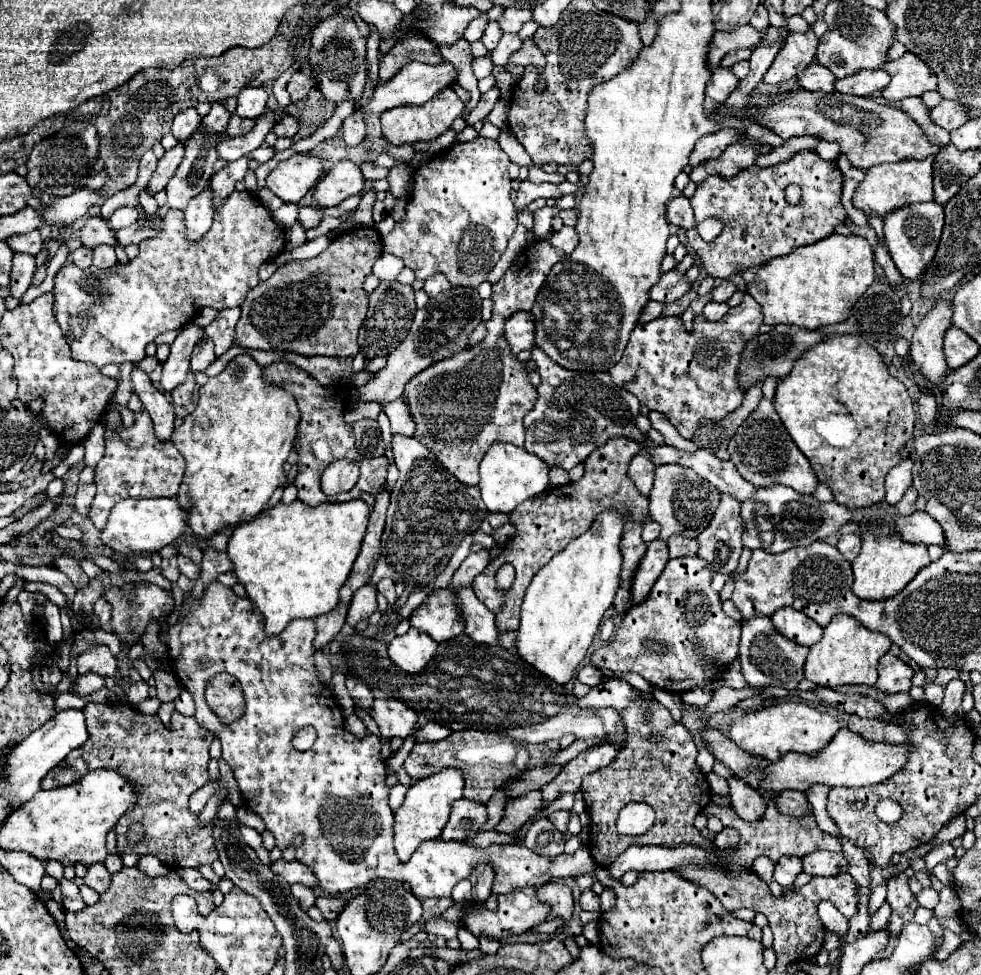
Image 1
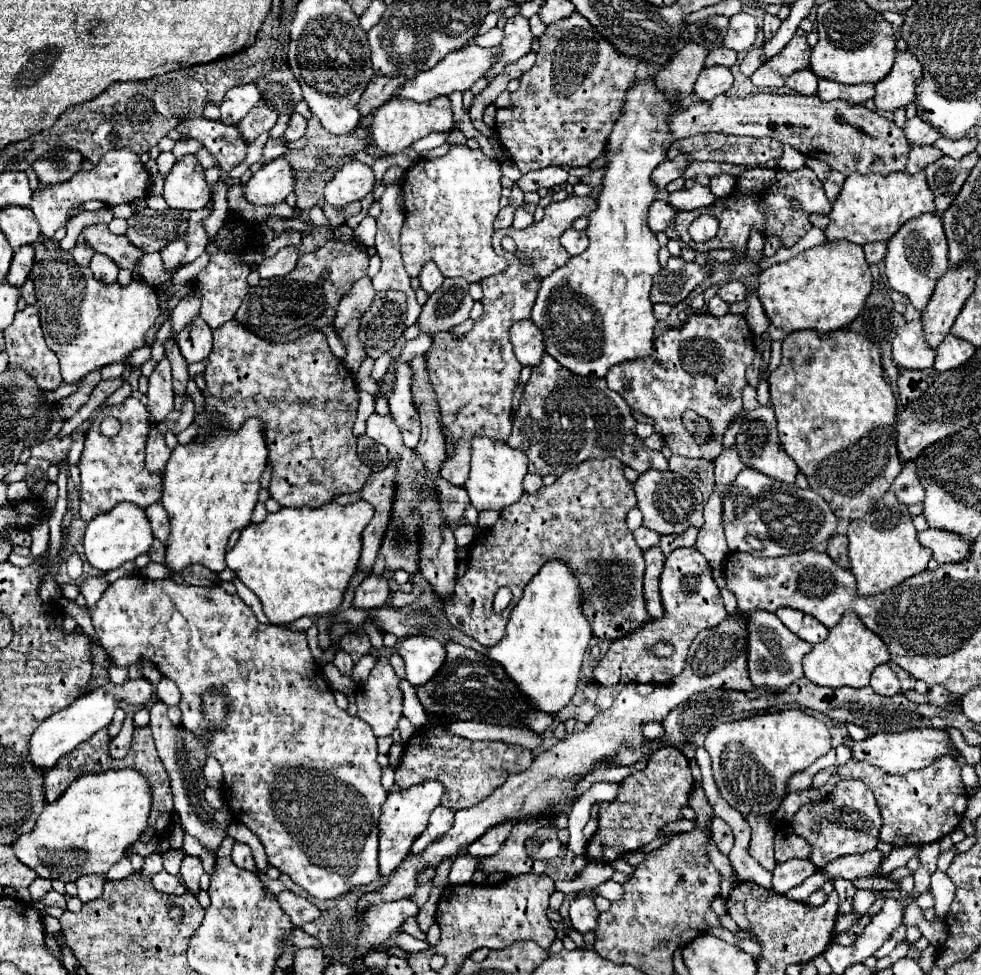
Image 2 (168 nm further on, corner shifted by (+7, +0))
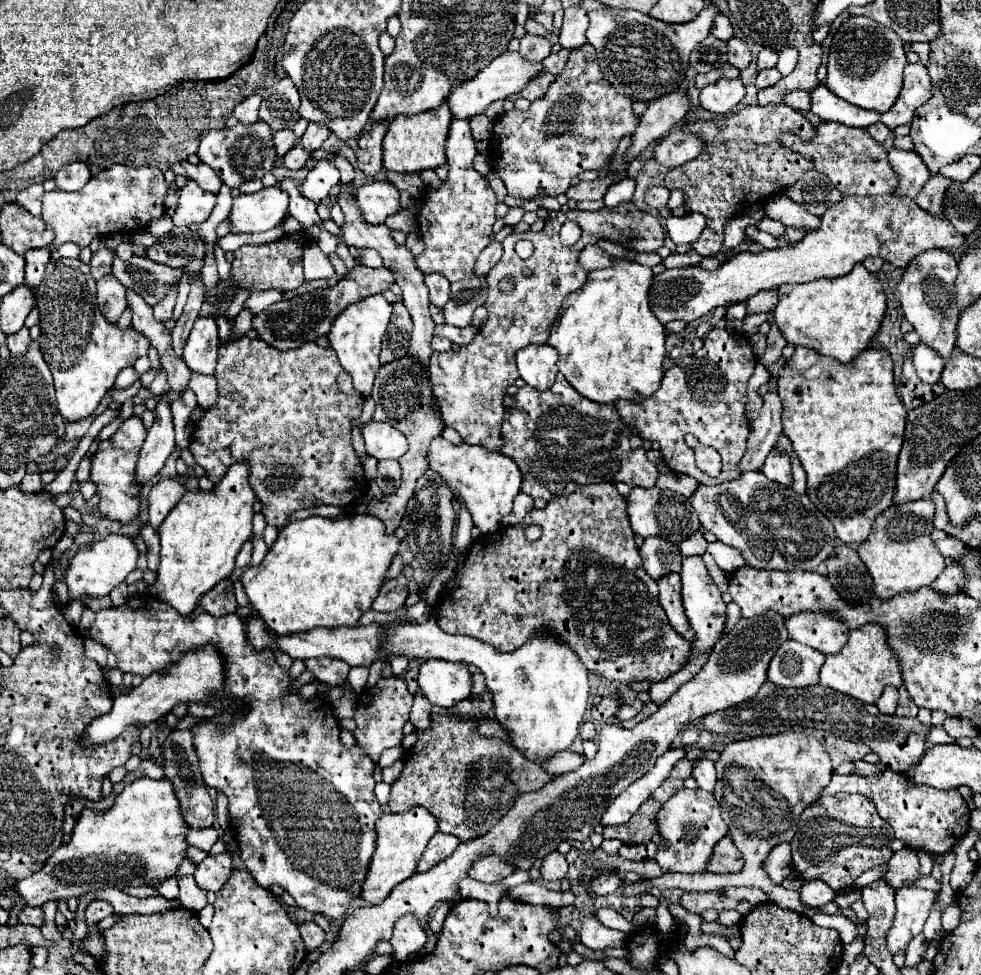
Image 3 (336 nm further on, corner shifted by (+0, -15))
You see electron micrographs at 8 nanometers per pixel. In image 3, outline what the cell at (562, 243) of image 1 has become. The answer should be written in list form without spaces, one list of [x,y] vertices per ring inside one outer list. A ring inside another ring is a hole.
[[[589,245],[581,251],[579,255],[579,263],[581,267],[585,267],[587,271],[593,271],[593,269],[603,269],[603,267],[611,267],[613,263],[613,257],[609,253],[605,253],[601,247],[597,245]]]

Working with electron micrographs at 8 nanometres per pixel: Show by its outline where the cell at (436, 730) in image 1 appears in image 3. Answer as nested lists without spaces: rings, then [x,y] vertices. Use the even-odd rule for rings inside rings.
[[[559,751],[547,763],[543,761],[541,767],[545,767],[547,771],[551,771],[553,775],[563,775],[563,773],[569,773],[569,771],[575,771],[577,767],[581,767],[583,761],[585,761],[585,755],[581,755],[581,753]]]

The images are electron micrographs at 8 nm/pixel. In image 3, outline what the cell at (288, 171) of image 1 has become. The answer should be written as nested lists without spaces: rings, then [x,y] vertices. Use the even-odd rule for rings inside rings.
[[[265,187],[253,195],[239,195],[229,215],[231,233],[263,233],[277,227],[287,215],[289,195],[279,187]]]

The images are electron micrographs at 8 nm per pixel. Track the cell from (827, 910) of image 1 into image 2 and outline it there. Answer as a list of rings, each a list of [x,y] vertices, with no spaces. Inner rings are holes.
[[[850,912],[850,914],[838,914],[838,918],[836,918],[836,924],[834,924],[834,934],[832,934],[832,942],[838,942],[838,936],[846,930],[846,928],[850,928],[850,926],[854,926],[858,920],[860,920],[862,916],[858,914],[858,912]]]

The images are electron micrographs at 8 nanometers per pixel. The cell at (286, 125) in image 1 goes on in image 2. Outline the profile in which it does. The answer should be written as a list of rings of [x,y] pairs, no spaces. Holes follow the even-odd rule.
[[[292,114],[290,116],[290,122],[288,122],[288,128],[284,132],[284,140],[298,140],[304,136],[304,130],[306,130],[306,118],[302,114]]]

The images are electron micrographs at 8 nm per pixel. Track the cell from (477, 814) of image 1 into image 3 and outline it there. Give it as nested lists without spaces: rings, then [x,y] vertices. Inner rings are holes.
[[[435,833],[417,863],[417,873],[425,873],[431,869],[431,865],[447,859],[457,849],[457,845],[459,845],[457,837],[445,835],[445,833]]]

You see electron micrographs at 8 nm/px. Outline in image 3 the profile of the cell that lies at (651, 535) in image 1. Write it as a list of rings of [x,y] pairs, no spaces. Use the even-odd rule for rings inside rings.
[[[647,537],[639,551],[643,559],[643,569],[653,581],[659,581],[663,575],[681,571],[683,557],[679,555],[679,545],[669,543],[667,539]]]

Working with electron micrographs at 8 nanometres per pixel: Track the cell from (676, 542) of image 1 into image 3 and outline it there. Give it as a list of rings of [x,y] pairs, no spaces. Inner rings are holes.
[[[695,531],[695,535],[683,539],[683,543],[679,543],[681,555],[683,557],[691,557],[691,555],[703,555],[707,549],[707,541],[703,537],[703,531]]]

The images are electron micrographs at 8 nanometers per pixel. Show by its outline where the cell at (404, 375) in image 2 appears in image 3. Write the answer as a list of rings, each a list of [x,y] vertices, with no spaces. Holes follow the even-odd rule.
[[[437,437],[429,445],[429,467],[441,479],[447,483],[447,487],[457,495],[467,511],[471,513],[471,519],[475,527],[481,529],[481,533],[493,533],[499,529],[499,521],[503,515],[507,515],[513,507],[515,495],[521,491],[521,471],[517,463],[511,457],[505,457],[503,453],[497,451],[487,451],[485,447],[479,445],[451,445],[443,437]]]

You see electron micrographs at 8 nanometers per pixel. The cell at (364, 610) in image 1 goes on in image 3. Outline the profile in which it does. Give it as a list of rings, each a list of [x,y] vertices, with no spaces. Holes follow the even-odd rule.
[[[399,575],[395,579],[389,579],[383,583],[377,599],[373,601],[375,611],[395,611],[405,605],[409,593],[409,579],[405,575]]]

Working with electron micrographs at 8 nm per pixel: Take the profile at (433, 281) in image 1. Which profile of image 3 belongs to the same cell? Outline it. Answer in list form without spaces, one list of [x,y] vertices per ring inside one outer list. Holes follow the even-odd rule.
[[[431,273],[431,275],[425,275],[425,285],[429,289],[431,303],[435,307],[445,307],[449,299],[449,281],[439,273]]]

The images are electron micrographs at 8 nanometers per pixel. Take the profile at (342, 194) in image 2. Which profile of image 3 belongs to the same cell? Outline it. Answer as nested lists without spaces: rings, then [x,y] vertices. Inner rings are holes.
[[[375,181],[363,185],[357,191],[357,205],[363,211],[363,217],[373,225],[381,225],[389,215],[401,211],[399,191],[389,181]]]

